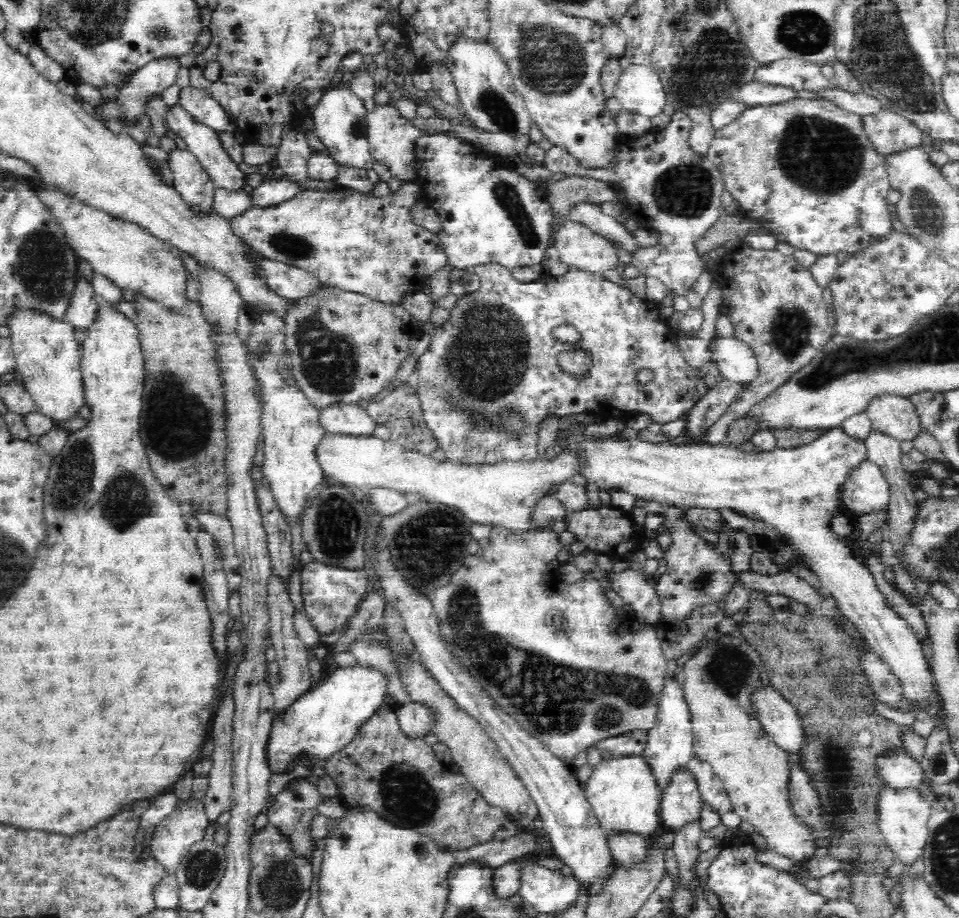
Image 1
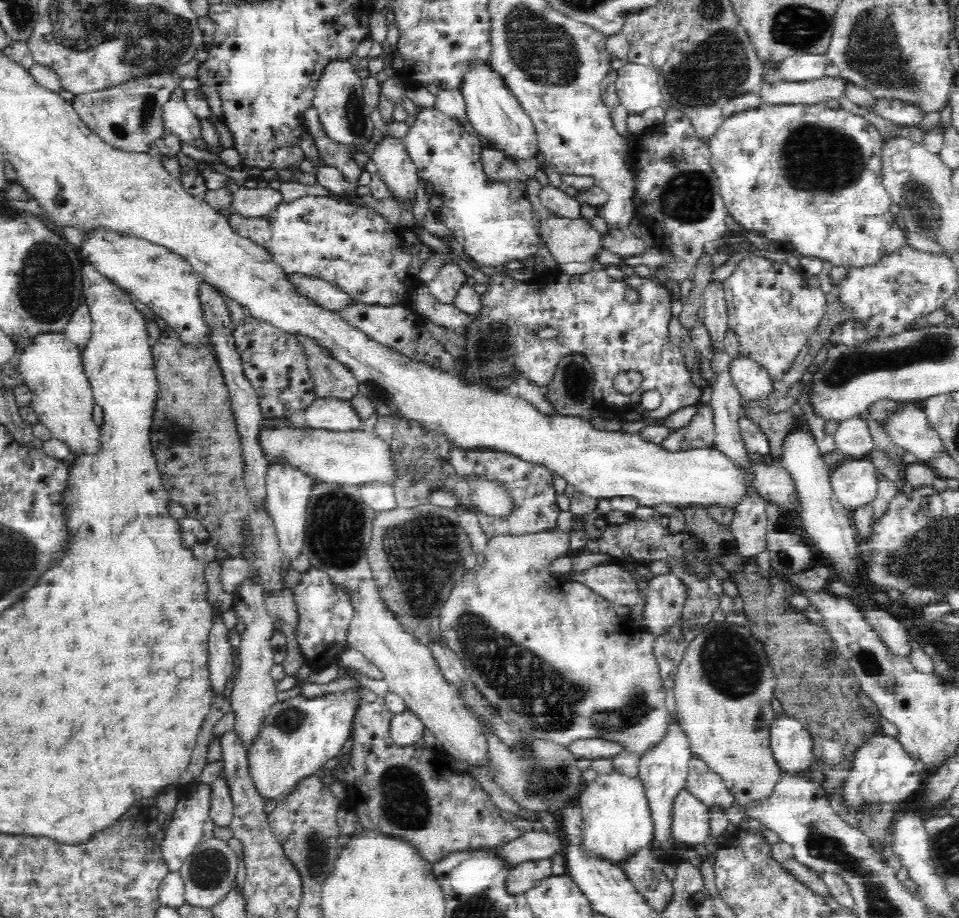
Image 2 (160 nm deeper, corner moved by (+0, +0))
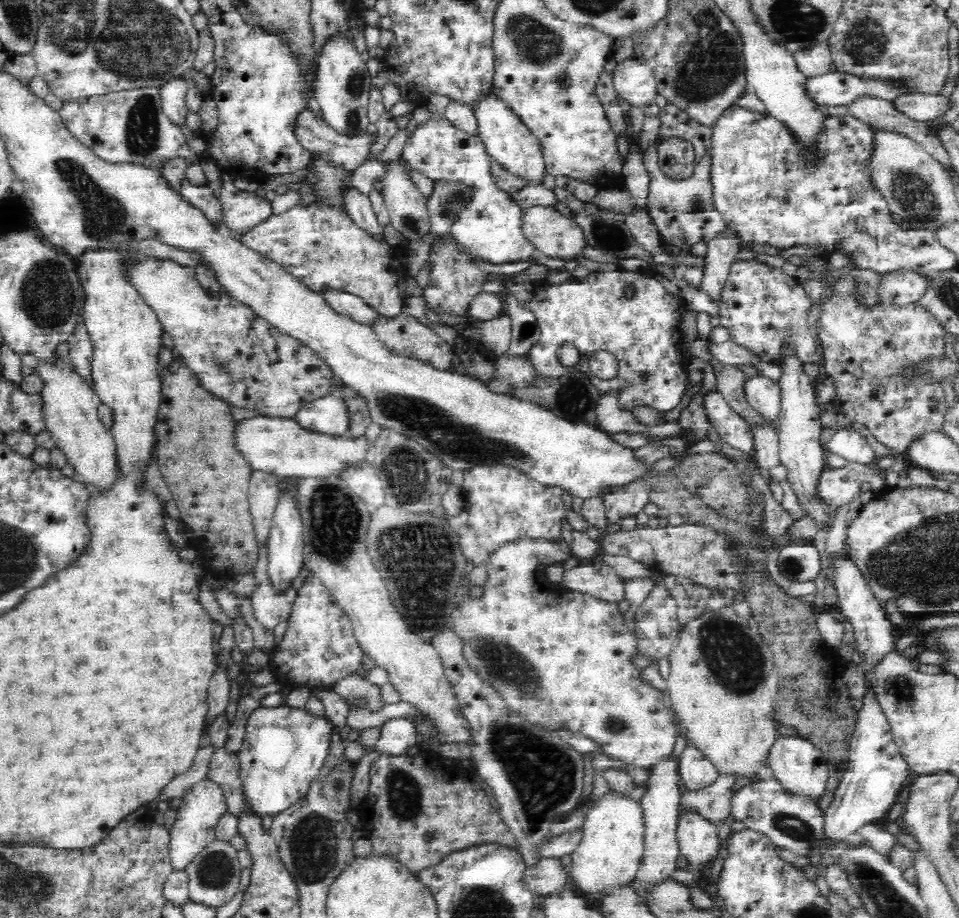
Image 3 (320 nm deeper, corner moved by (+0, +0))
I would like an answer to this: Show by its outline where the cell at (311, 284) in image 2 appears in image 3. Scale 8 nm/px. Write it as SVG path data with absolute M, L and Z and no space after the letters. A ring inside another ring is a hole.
M322 290L320 294L336 314L351 318L360 324L368 325L378 316L373 308L364 304L364 301L354 294L340 290Z

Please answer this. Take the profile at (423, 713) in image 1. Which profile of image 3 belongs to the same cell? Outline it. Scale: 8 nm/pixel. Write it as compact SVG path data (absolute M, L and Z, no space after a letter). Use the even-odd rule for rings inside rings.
M408 718L388 719L383 725L380 737L370 750L380 750L391 756L402 756L411 746L419 742L416 724Z

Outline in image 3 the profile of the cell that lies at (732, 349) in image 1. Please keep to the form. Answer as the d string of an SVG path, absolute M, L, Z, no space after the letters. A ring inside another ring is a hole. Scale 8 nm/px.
M765 375L748 376L741 384L741 390L744 391L745 398L752 405L752 408L758 413L762 413L762 416L766 417L768 421L774 419L777 422L779 418L779 412L781 409L781 390L778 382L772 381Z

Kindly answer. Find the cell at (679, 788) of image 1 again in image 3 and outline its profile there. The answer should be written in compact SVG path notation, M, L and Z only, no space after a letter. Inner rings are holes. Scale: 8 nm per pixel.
M681 810L677 818L677 841L679 842L679 854L685 856L688 864L686 867L678 868L672 872L670 878L686 886L694 883L705 885L704 871L706 866L716 860L718 851L722 846L718 838L718 828L694 810Z

